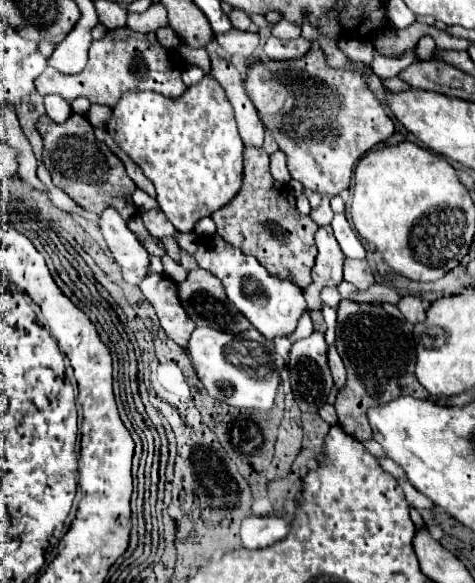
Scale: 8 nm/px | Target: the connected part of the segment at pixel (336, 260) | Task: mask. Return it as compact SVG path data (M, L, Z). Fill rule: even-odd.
M321 226L315 232L315 244L317 244L317 262L313 266L311 278L313 282L303 288L303 296L307 300L309 310L319 310L321 308L321 290L327 286L335 286L343 280L343 258L345 254L341 248L337 248L337 240L333 240L333 230L331 226Z

